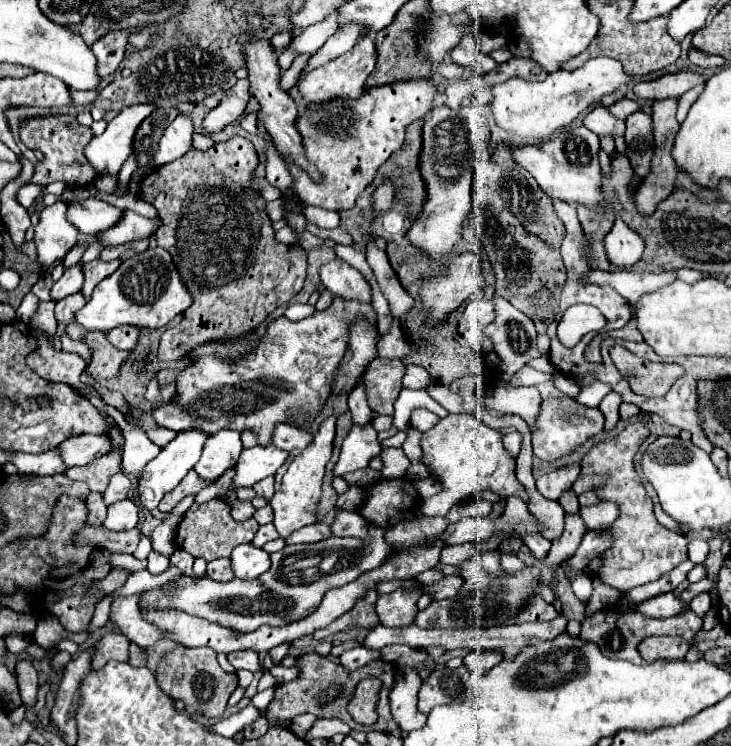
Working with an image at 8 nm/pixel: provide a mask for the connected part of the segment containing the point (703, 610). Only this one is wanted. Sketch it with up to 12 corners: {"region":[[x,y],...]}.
{"region":[[707,592],[695,596],[691,602],[699,618],[709,612],[711,598]]}

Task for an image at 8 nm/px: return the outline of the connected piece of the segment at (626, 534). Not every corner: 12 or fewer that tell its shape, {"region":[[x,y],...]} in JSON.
{"region":[[629,424],[593,446],[581,476],[615,502],[611,550],[597,570],[619,592],[687,560],[687,540],[657,522],[633,468],[649,430]]}

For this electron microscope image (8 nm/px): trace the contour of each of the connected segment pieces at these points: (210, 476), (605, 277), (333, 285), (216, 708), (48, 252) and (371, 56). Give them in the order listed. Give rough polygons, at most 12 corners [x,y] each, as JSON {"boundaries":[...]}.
{"boundaries":[[[239,432],[209,436],[195,472],[207,484],[233,468]],[[595,270],[589,284],[611,284],[629,304],[655,292],[677,272],[637,274]],[[341,258],[319,268],[335,296],[371,302],[365,276]],[[211,648],[167,652],[155,680],[187,712],[223,714],[237,676]],[[55,202],[41,212],[35,246],[43,270],[65,258],[79,230]],[[373,38],[299,82],[305,106],[359,98],[377,62]]]}

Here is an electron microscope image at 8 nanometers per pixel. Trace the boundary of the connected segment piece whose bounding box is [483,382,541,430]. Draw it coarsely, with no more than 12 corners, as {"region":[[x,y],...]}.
{"region":[[497,382],[485,406],[499,414],[521,416],[531,430],[539,416],[537,388]]}

